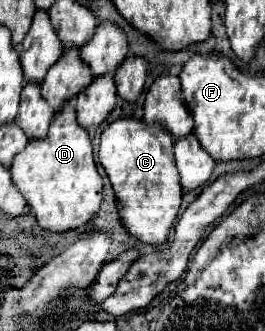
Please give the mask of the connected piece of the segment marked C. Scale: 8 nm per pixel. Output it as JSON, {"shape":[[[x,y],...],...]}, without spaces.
{"shape":[[[134,114],[120,116],[102,130],[98,160],[116,192],[120,220],[128,232],[144,244],[164,244],[182,202],[170,134],[162,126],[146,126],[144,118],[136,118]]]}

